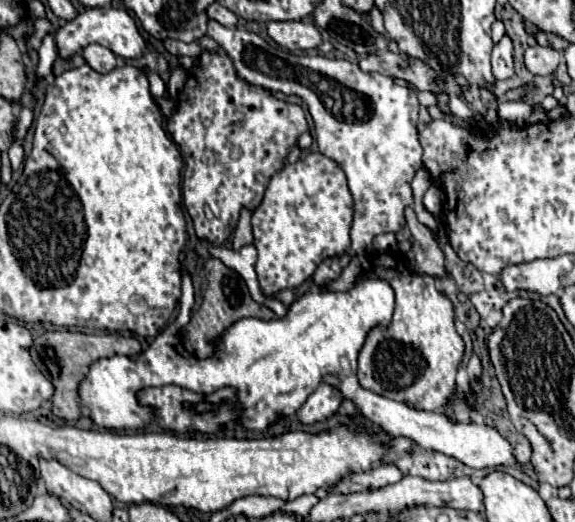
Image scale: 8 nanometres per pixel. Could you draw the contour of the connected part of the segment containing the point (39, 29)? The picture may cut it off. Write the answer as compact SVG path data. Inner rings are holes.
M33 19L33 25L35 25L35 35L27 39L27 45L41 45L47 33L53 33L53 35L57 33L57 27L49 19Z

